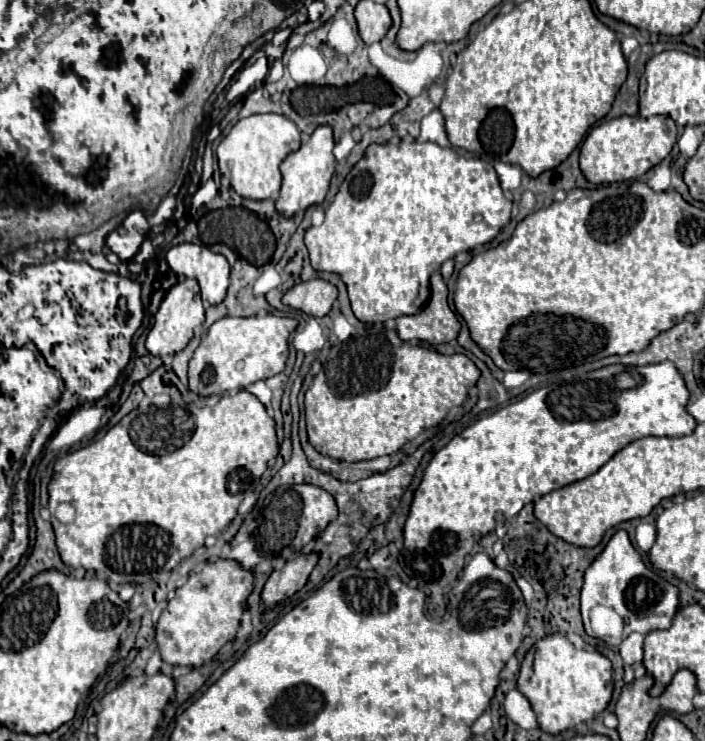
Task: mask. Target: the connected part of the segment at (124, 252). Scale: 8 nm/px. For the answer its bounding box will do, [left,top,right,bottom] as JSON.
[106,211,148,261]

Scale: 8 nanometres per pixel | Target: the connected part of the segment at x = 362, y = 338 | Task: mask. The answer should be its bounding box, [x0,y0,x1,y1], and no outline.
[306,321,480,463]

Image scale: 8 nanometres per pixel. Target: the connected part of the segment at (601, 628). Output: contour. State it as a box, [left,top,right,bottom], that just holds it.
[580,529,678,647]

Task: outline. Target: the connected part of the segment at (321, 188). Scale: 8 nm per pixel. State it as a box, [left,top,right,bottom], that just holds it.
[276,127,336,217]

